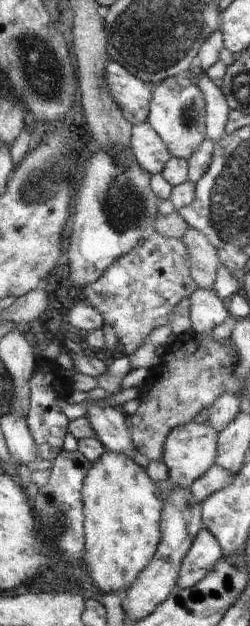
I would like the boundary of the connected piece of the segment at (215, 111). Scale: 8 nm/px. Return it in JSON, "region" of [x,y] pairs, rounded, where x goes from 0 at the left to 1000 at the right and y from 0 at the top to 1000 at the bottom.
{"region":[[[812,118],[788,125],[788,137],[812,145],[828,166],[828,214],[844,224],[876,224],[900,216],[896,203],[908,195],[916,173],[880,142],[860,139],[860,131]]]}

